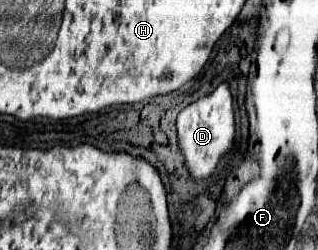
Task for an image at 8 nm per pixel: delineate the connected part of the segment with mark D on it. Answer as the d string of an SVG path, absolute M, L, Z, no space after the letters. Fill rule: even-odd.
M220 82L214 92L198 98L190 106L186 106L176 120L176 132L178 132L178 148L184 156L184 162L188 166L188 172L192 180L202 182L208 180L220 158L234 148L234 136L236 136L236 120L234 120L234 100L232 92L226 82Z

